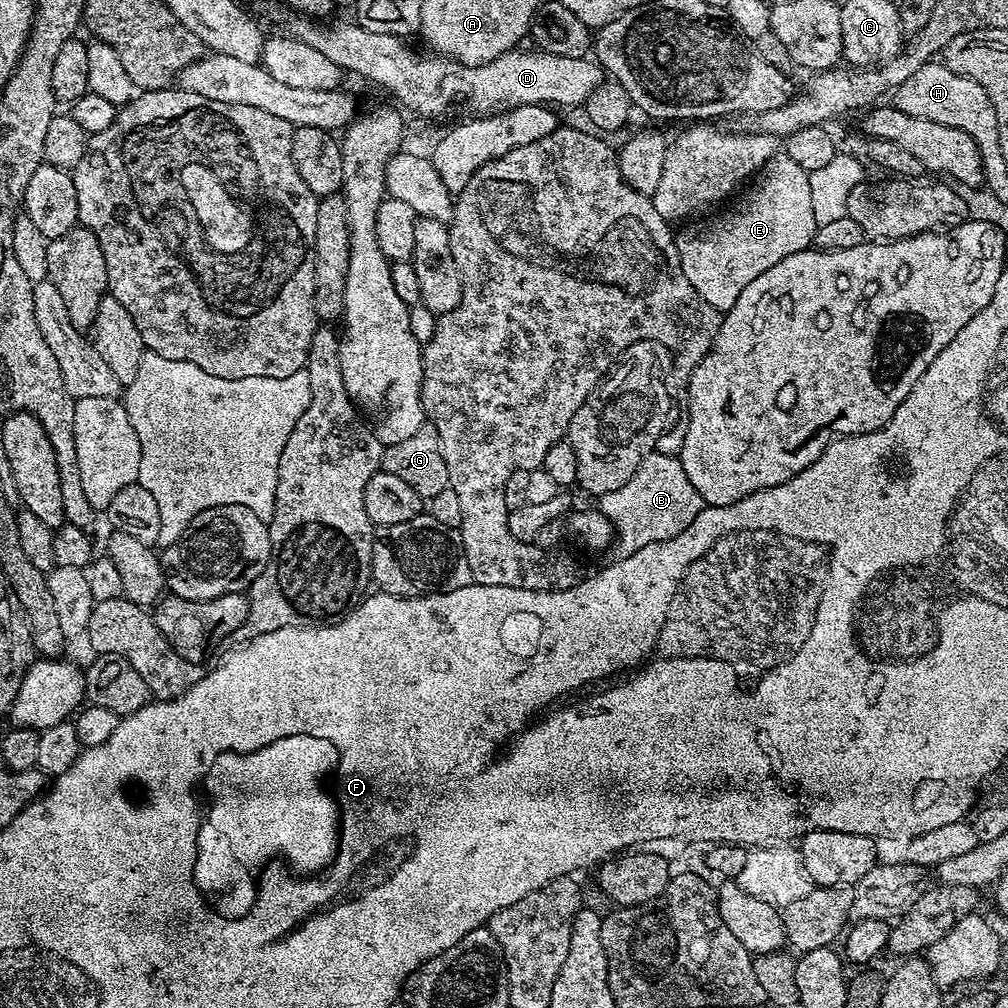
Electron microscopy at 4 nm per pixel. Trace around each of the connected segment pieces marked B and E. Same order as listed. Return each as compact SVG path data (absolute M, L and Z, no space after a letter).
M657 451L642 458L642 466L638 466L626 486L618 486L618 490L610 490L610 494L598 500L599 511L612 523L617 557L634 554L634 550L642 550L642 546L650 546L650 542L662 542L682 534L705 506L702 494L698 494L686 476L680 457Z
M780 154L773 156L752 186L733 208L725 207L725 212L717 220L708 220L705 224L689 223L684 226L689 228L682 229L680 236L678 232L675 237L682 274L686 274L686 278L690 278L690 286L694 286L694 290L698 290L698 294L702 294L702 298L706 298L706 302L710 302L710 306L722 314L728 312L734 302L738 302L738 294L742 294L742 290L746 290L746 286L750 286L758 274L770 270L774 262L782 262L782 258L809 247L818 227L814 218L814 205L808 201L808 173L798 166L798 162Z

